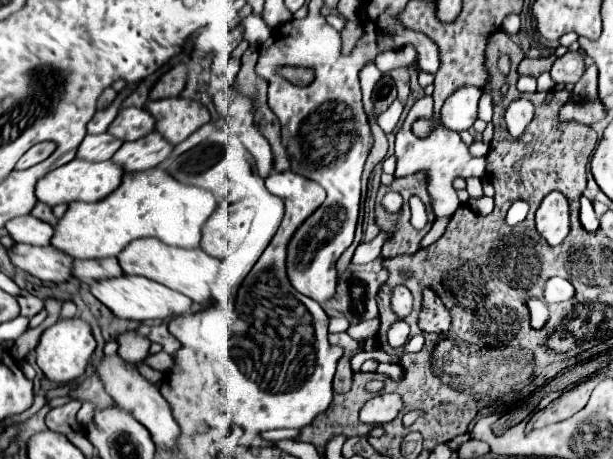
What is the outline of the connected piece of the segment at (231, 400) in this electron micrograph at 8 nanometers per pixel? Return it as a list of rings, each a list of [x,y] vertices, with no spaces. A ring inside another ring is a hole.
[[[291,170],[271,172],[265,186],[271,194],[283,198],[285,218],[237,294],[235,308],[239,326],[243,328],[239,328],[237,342],[231,342],[227,348],[229,364],[221,382],[223,406],[233,422],[249,432],[273,428],[301,430],[333,402],[331,380],[343,350],[331,346],[327,340],[329,316],[325,310],[289,284],[285,274],[285,248],[295,228],[323,204],[327,194],[317,182]]]

